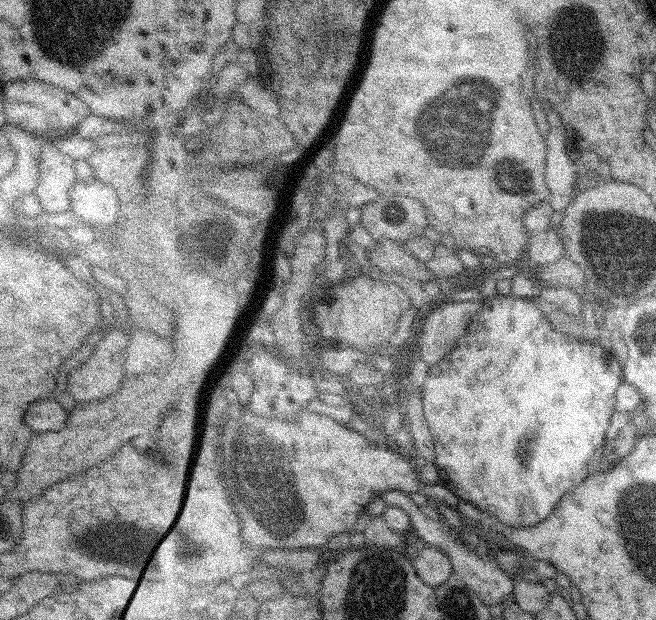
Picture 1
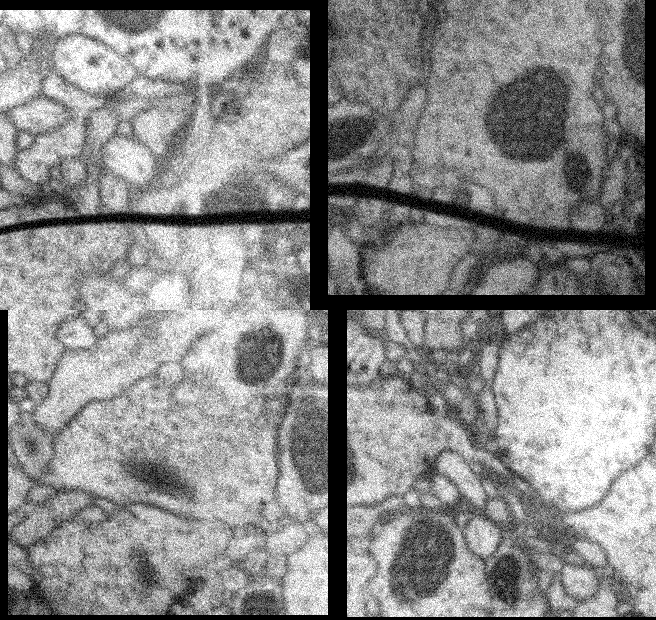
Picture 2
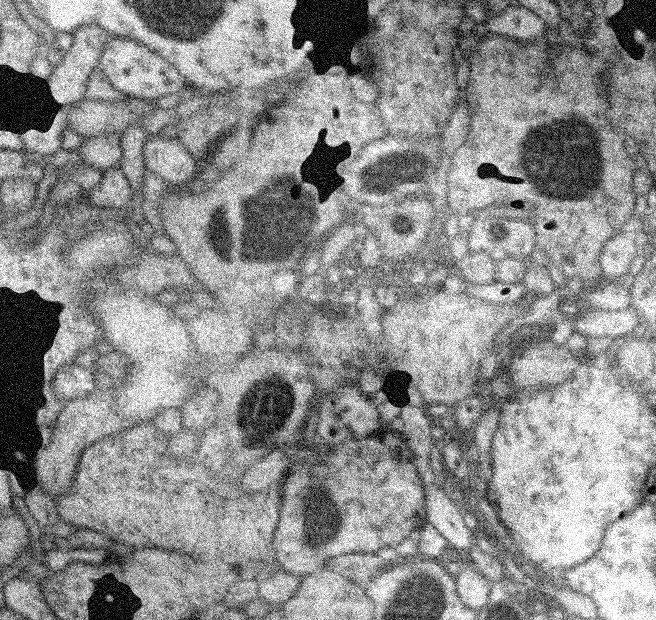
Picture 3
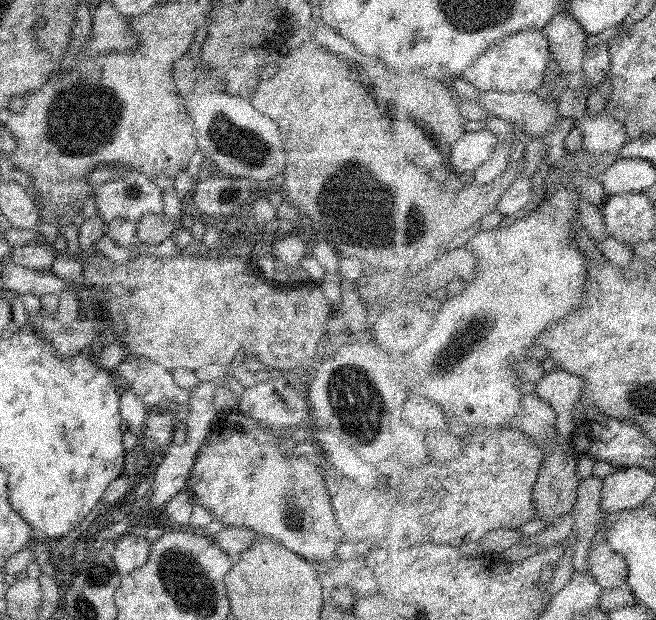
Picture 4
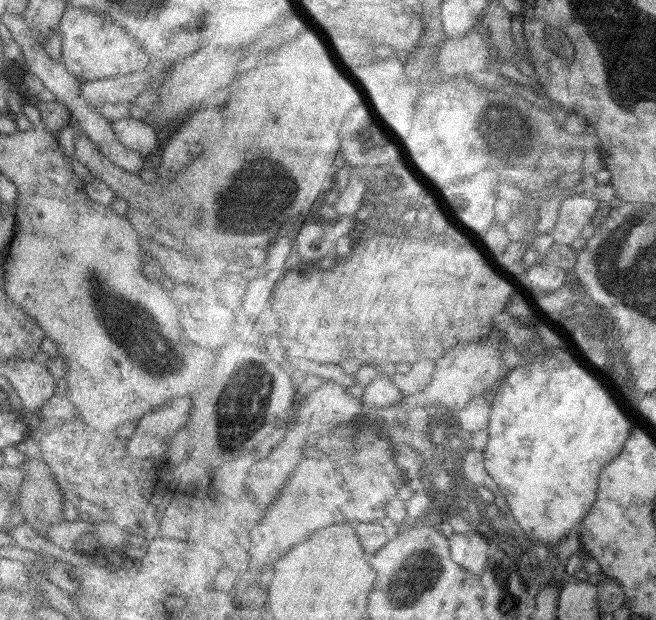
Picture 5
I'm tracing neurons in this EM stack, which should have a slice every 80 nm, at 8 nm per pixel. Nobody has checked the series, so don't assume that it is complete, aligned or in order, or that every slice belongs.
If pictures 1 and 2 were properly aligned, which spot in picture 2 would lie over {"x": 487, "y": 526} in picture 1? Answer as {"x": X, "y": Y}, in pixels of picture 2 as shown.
{"x": 539, "y": 503}

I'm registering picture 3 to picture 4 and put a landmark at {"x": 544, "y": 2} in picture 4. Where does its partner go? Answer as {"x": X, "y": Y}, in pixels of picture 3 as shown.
{"x": 114, "y": 1}

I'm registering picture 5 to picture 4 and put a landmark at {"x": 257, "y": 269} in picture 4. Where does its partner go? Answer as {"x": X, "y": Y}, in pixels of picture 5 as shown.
{"x": 353, "y": 259}

